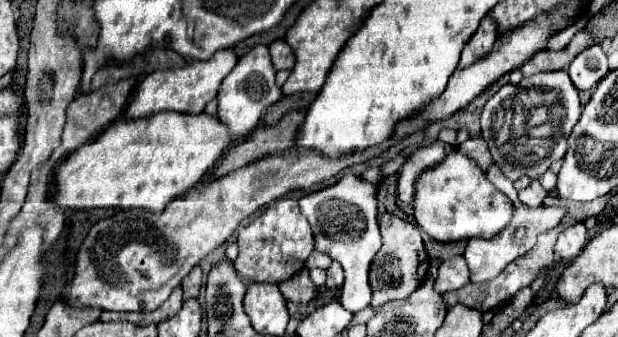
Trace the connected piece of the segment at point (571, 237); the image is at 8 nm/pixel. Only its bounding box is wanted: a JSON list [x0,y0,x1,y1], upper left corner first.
[555,223,587,259]

